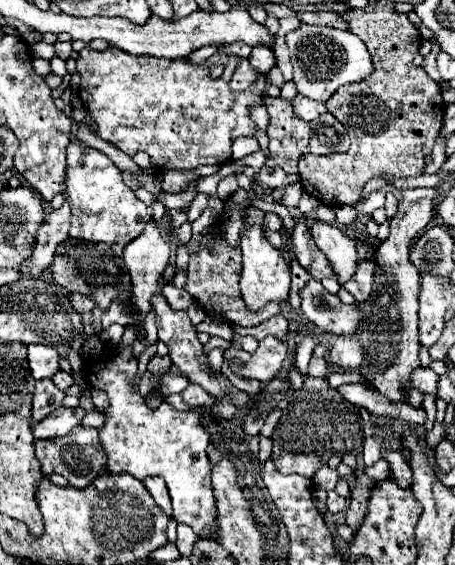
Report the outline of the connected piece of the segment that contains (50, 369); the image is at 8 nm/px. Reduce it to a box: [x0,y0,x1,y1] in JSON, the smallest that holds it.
[28,345,60,379]

